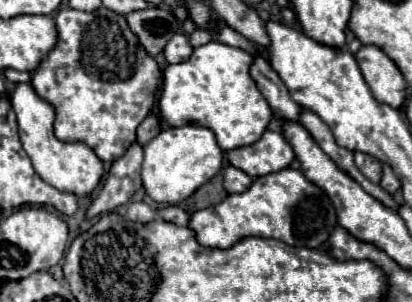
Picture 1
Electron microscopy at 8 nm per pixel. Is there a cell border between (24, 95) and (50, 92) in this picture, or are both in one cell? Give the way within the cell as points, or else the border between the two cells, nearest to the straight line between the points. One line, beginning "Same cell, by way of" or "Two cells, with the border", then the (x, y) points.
Two cells, with the border (30, 83), (35, 89), (37, 96), (53, 106), (55, 111), (53, 124), (55, 136), (61, 142), (84, 142), (99, 156)

